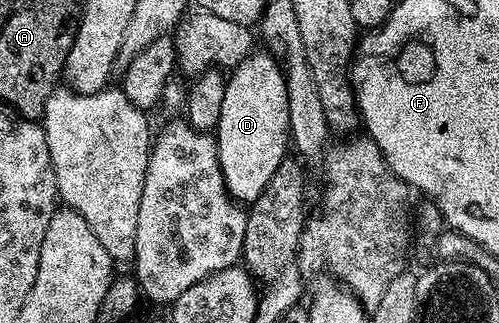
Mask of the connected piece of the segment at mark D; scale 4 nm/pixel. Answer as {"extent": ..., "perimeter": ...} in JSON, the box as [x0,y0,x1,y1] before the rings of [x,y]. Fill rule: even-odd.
{"extent":[213,52,291,204],"perimeter":[[[253,52],[239,67],[230,71],[225,100],[221,104],[221,120],[213,131],[223,183],[227,185],[232,199],[243,204],[254,202],[261,192],[265,192],[269,176],[273,176],[284,158],[288,157],[291,141],[287,120],[289,96],[283,68],[274,53],[266,53]]]}

